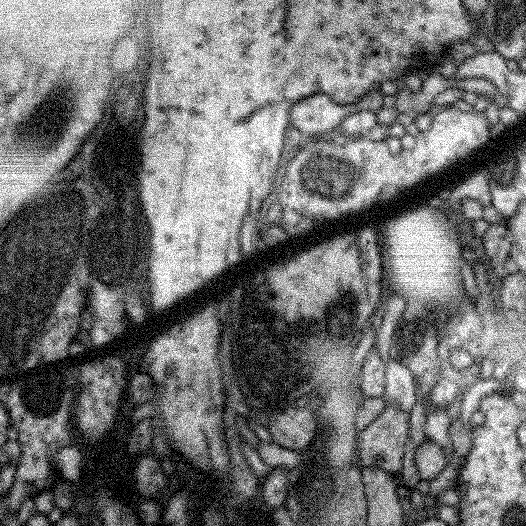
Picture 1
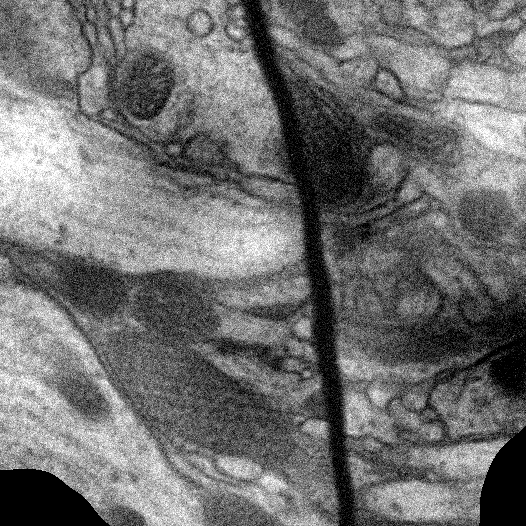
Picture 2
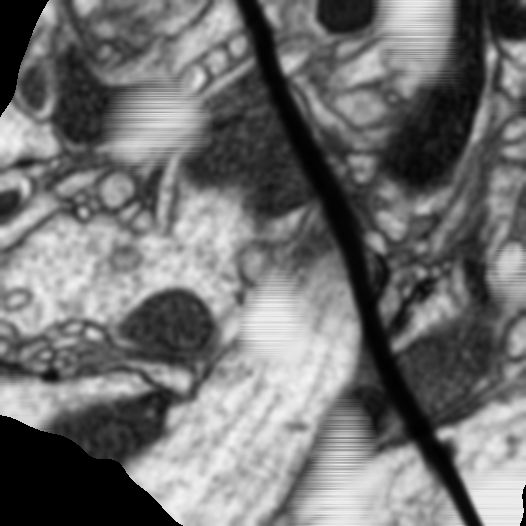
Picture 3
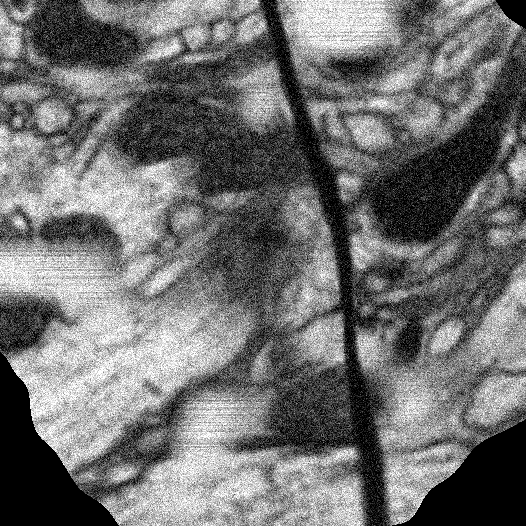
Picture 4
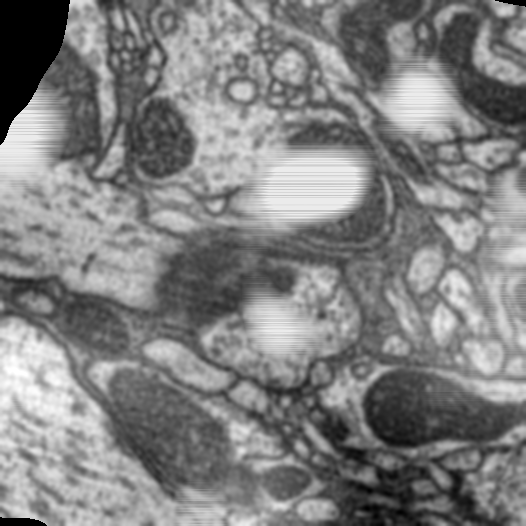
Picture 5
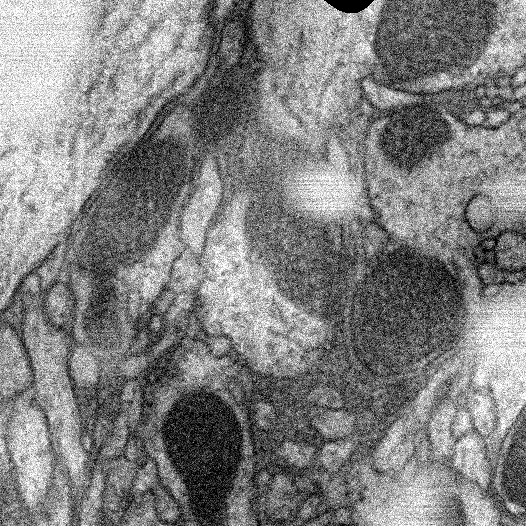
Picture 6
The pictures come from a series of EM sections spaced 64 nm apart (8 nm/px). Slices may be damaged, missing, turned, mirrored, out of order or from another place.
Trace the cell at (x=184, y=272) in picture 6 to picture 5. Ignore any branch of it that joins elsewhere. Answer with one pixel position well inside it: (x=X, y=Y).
(x=247, y=393)

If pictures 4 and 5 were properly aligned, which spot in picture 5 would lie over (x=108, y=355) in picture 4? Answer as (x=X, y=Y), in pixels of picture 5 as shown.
(x=88, y=224)

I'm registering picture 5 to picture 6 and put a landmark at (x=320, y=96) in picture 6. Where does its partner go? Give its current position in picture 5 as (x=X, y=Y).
(x=98, y=222)

